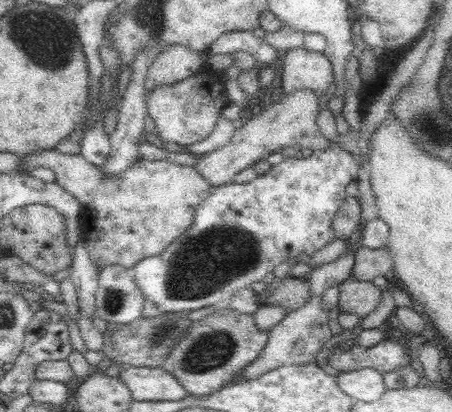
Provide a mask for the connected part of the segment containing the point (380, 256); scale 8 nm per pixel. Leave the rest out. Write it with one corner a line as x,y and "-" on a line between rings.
361,246
355,257
351,277
371,281
379,276
392,278
394,259
386,246
383,248
365,248

